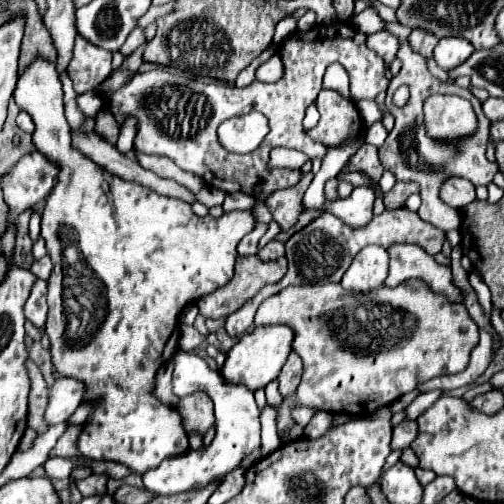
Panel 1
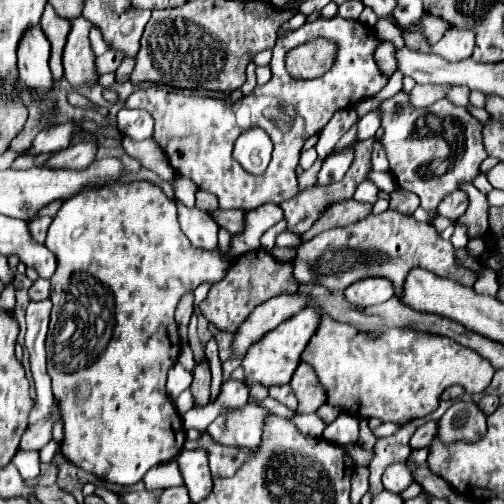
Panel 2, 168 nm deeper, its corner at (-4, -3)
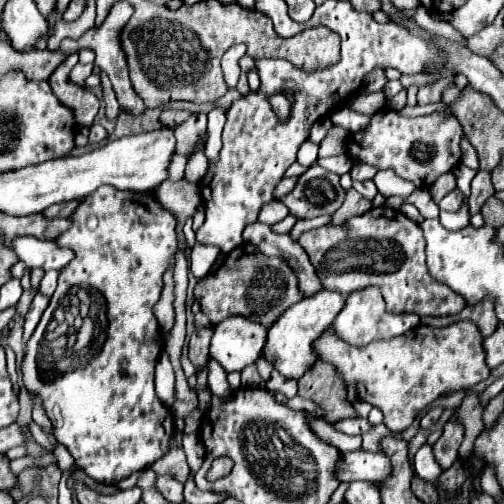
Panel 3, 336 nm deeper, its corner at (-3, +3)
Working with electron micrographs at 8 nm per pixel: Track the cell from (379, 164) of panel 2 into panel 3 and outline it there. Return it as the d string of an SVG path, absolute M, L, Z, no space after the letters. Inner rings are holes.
M416 189L405 202L414 204L425 219L439 217L439 207L434 203L429 189Z

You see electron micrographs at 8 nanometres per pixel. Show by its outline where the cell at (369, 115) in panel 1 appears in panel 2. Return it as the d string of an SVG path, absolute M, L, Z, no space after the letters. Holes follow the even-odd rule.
M399 92L393 98L385 100L381 104L381 112L383 112L381 126L385 134L377 140L385 148L385 154L389 160L389 172L395 176L399 188L417 194L421 200L421 206L431 212L431 218L435 218L437 204L443 200L443 196L451 194L459 182L471 182L479 174L481 162L487 158L483 140L481 140L481 122L477 122L465 108L455 106L445 98L427 108L415 110L409 106L409 94L405 92Z

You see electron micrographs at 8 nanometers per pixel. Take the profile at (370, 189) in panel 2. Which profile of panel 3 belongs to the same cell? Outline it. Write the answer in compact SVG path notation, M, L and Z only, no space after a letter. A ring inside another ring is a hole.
M362 180L362 182L354 182L354 190L358 190L364 198L368 198L368 200L372 200L376 194L378 194L378 190L376 190L376 186L374 186L374 182L372 180Z

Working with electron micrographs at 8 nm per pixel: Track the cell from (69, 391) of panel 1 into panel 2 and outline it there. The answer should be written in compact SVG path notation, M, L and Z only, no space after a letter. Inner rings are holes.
M53 406L53 416L49 420L35 422L35 424L27 426L27 432L23 432L23 440L19 444L19 450L39 450L39 448L43 448L51 440L53 420L61 420L57 406Z

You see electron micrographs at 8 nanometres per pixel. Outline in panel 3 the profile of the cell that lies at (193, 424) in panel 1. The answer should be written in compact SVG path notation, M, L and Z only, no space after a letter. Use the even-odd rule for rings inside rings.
M208 328L208 330L196 330L196 332L192 334L192 338L190 338L190 352L188 352L188 358L190 358L192 364L198 368L196 374L200 374L202 368L206 368L210 338L212 338L212 328Z

